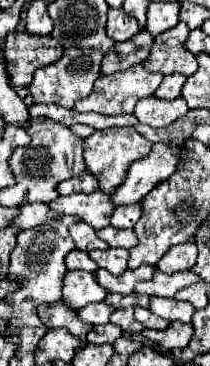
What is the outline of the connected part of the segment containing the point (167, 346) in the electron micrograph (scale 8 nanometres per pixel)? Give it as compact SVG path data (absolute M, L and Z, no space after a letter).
M174 322L170 324L166 330L148 330L144 328L140 332L146 340L160 344L164 350L174 350L174 348L184 348L190 338L192 338L192 324L182 324L182 322Z

